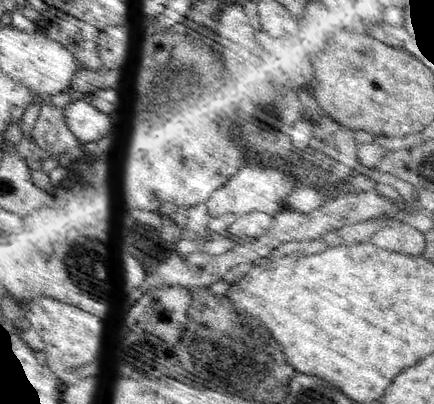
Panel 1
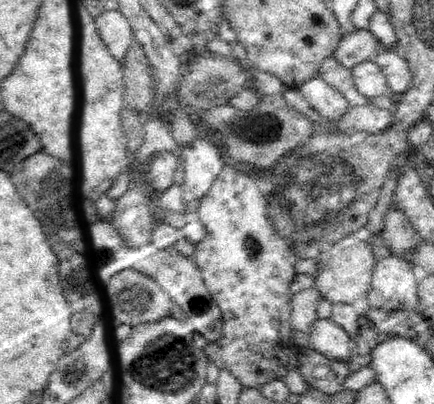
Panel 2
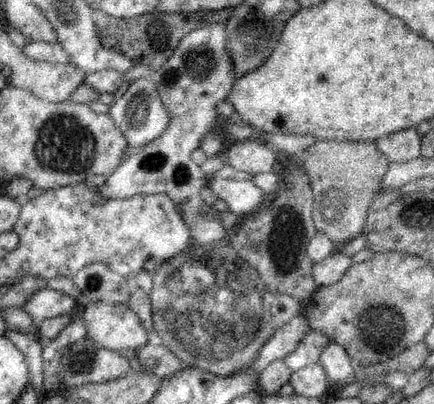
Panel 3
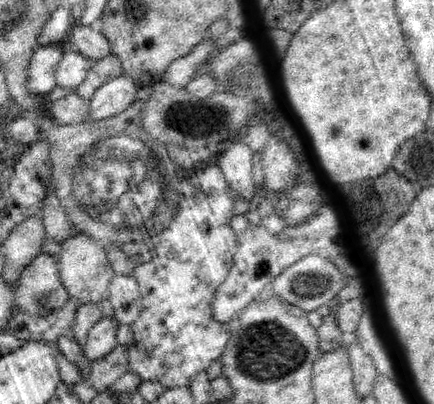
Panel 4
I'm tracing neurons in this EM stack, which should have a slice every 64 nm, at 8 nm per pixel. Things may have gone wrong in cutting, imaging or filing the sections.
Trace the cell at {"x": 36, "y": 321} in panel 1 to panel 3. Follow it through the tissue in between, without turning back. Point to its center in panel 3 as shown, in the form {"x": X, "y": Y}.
{"x": 53, "y": 81}

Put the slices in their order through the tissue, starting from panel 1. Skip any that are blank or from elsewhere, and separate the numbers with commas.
1, 2, 4, 3

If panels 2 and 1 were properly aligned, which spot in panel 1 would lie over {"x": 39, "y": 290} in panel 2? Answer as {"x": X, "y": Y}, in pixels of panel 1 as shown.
{"x": 141, "y": 402}

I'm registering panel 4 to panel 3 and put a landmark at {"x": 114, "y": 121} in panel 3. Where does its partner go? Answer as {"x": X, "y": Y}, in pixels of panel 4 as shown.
{"x": 302, "y": 305}

